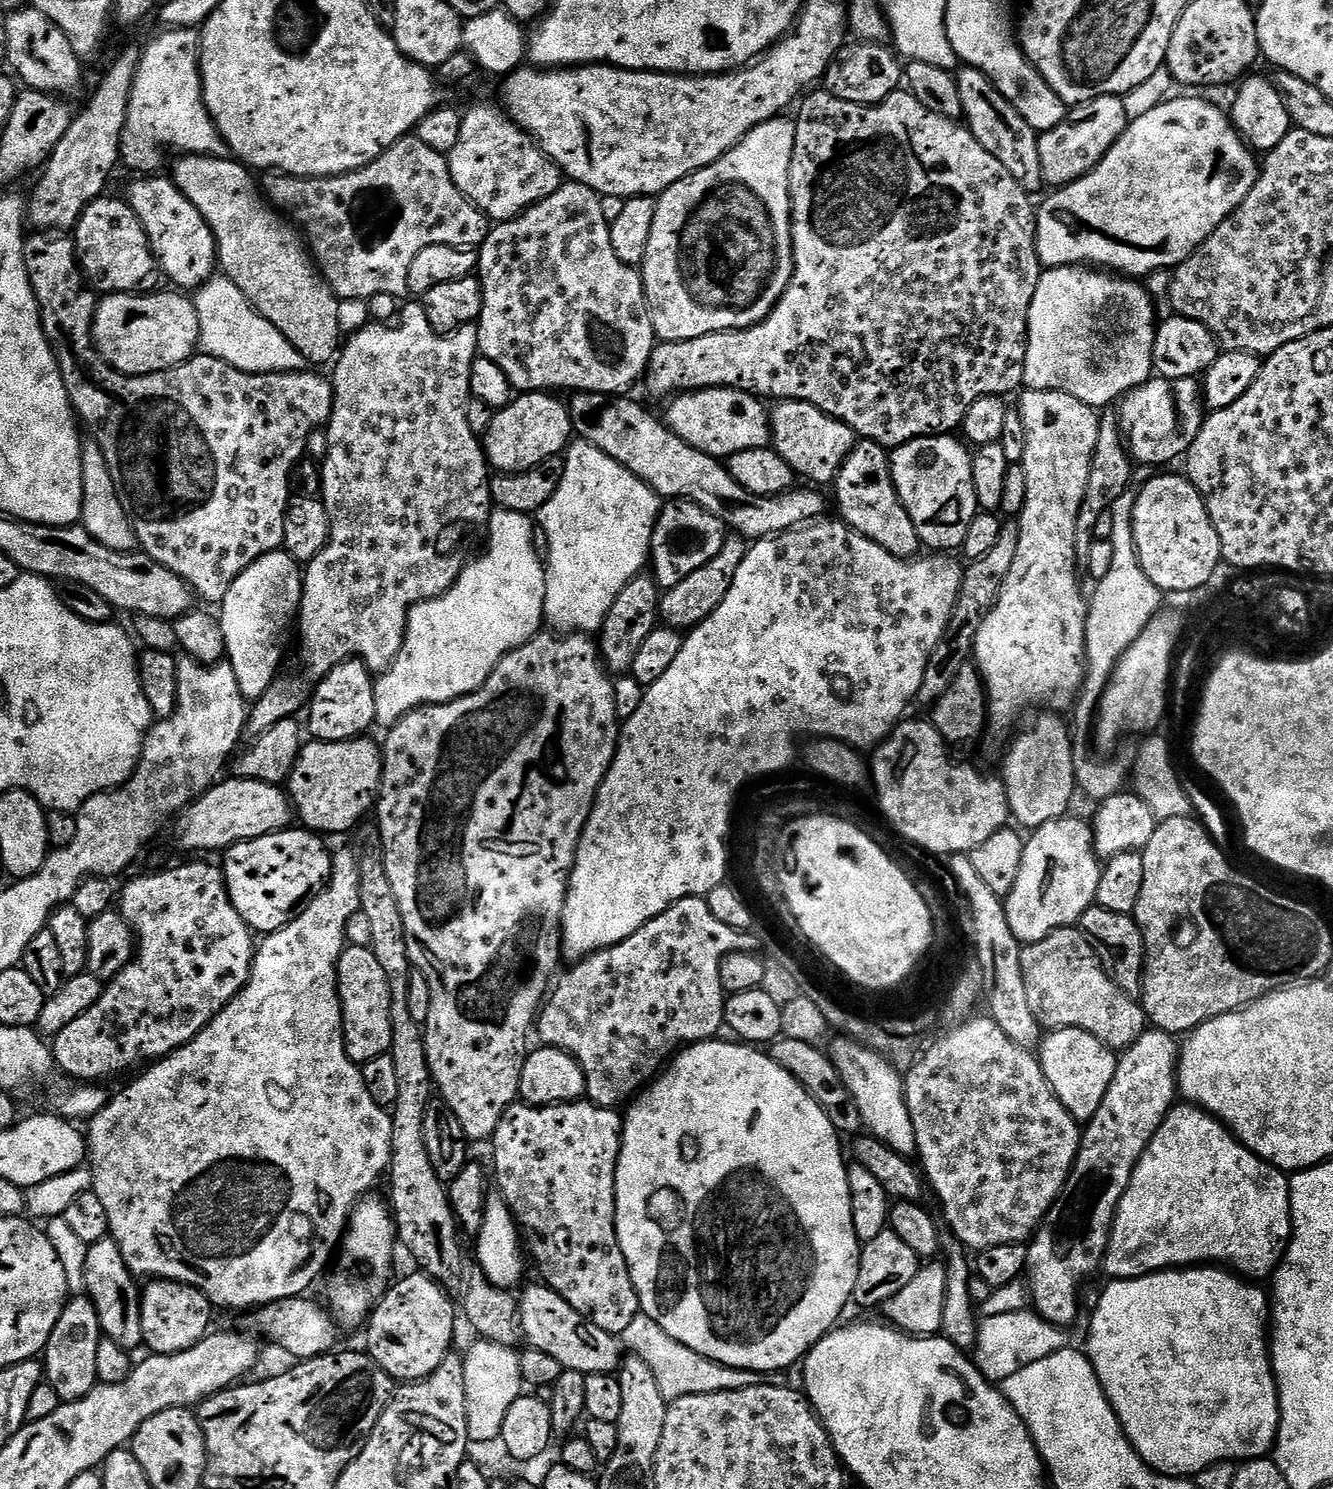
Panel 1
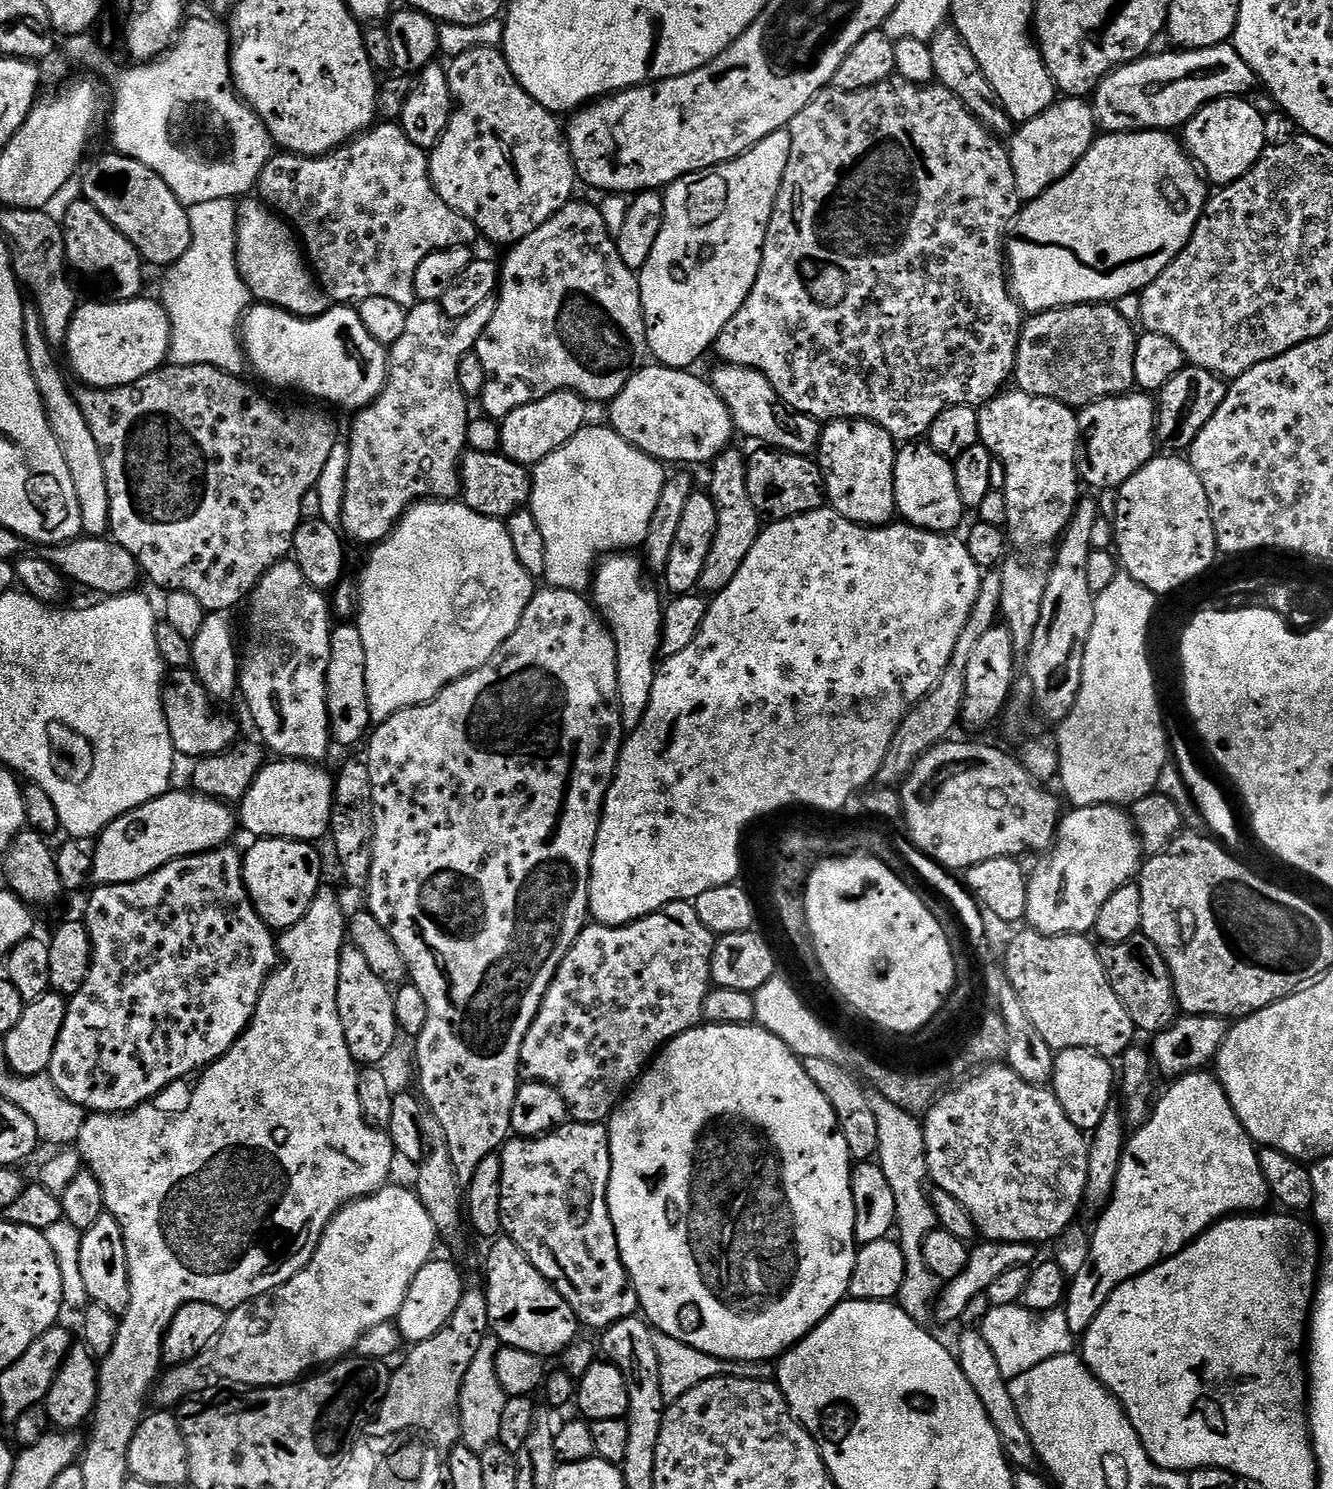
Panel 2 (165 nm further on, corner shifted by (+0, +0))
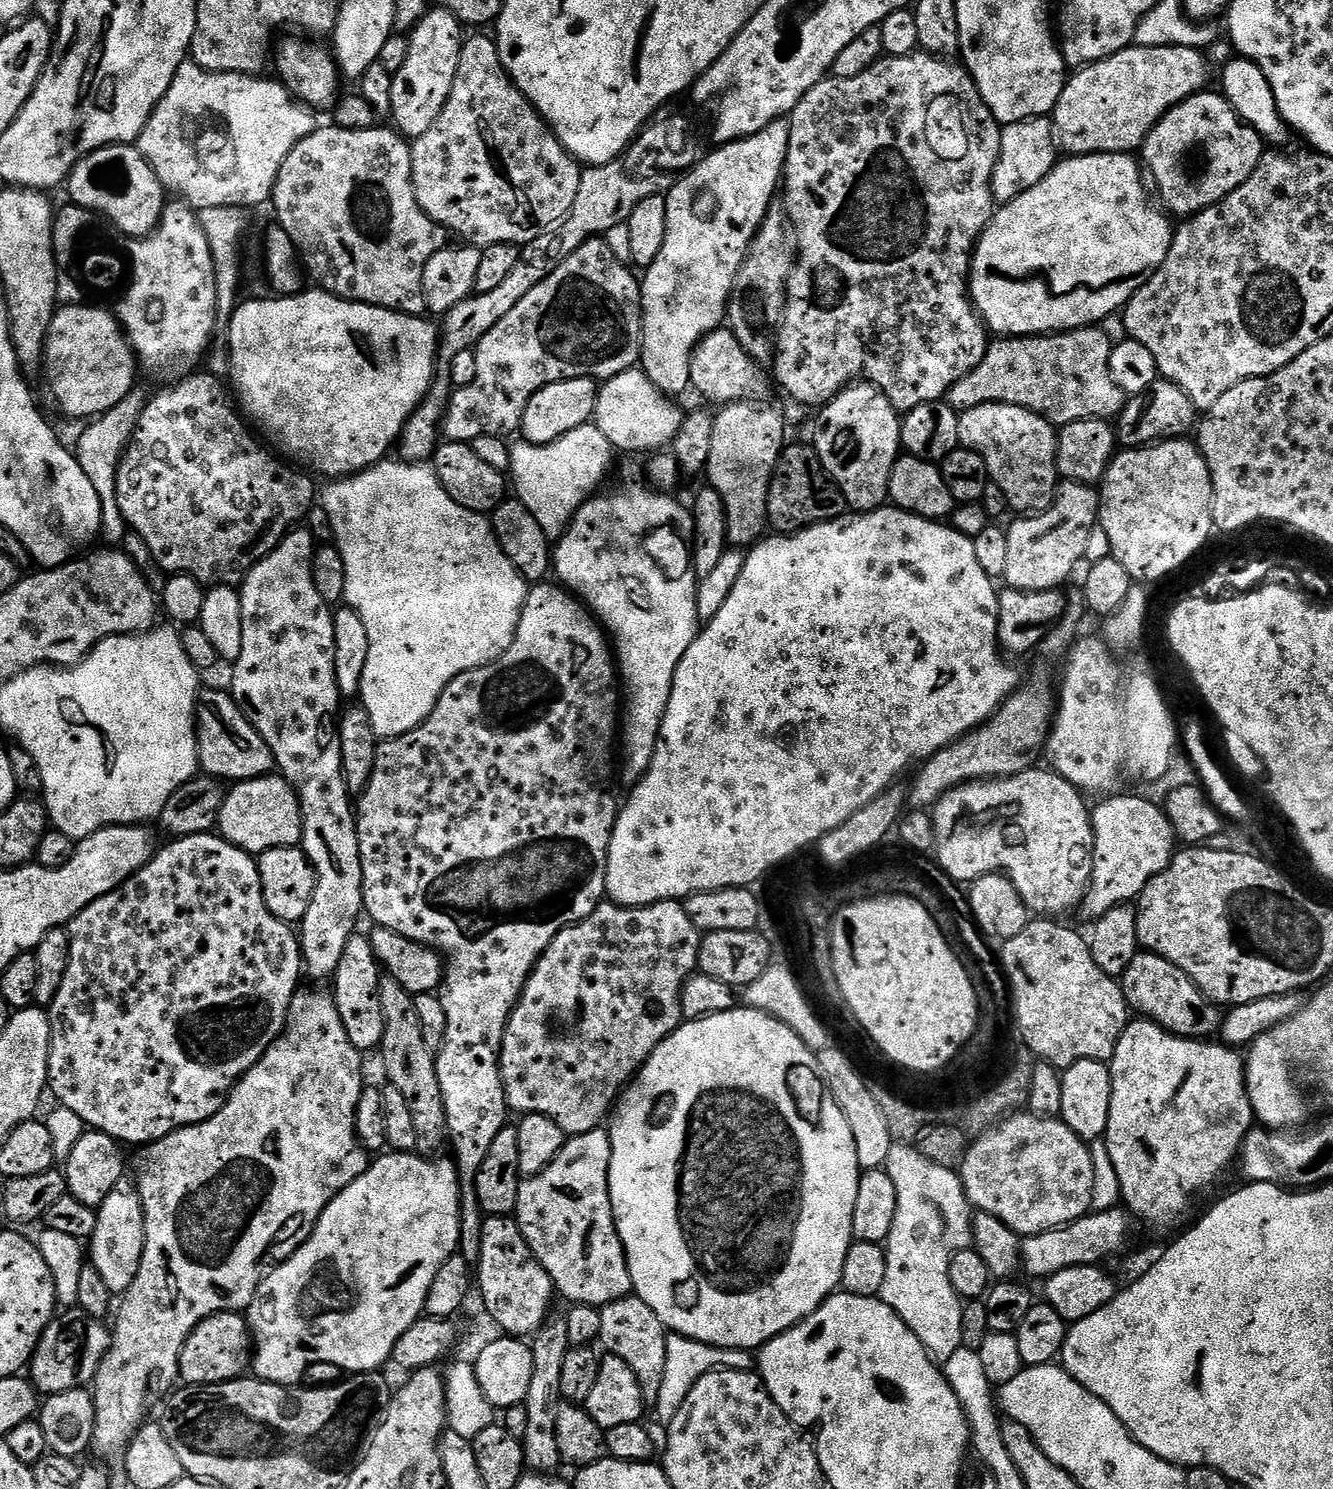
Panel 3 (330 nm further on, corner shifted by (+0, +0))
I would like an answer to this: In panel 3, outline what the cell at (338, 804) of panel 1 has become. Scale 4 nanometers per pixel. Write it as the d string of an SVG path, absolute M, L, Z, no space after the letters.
M279 775L260 776L257 780L241 780L233 792L224 797L218 821L219 835L249 854L259 854L271 848L294 848L304 835L304 820L300 816L295 795L280 792Z

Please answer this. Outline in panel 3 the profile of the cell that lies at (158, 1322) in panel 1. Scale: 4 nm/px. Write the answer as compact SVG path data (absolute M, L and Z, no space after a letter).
M219 1312L206 1318L192 1331L182 1346L178 1371L188 1386L224 1384L245 1375L250 1364L250 1338L247 1321L240 1312Z

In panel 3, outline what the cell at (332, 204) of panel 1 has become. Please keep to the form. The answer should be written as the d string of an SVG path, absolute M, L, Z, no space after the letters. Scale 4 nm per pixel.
M335 126L317 127L315 132L302 138L294 146L294 150L290 150L286 162L282 162L282 166L278 170L278 178L274 182L270 208L276 211L275 223L282 230L286 230L286 234L290 234L296 247L299 263L303 265L311 279L313 276L317 280L315 283L321 289L344 300L373 304L379 308L389 308L395 312L405 312L411 316L424 316L428 312L428 303L422 290L424 267L426 262L430 262L430 258L434 258L434 254L449 247L450 233L447 228L431 220L422 210L422 206L418 206L418 198L414 194L414 186L412 185L412 145L399 131L393 130L391 127L388 128L377 126L370 130L346 130Z

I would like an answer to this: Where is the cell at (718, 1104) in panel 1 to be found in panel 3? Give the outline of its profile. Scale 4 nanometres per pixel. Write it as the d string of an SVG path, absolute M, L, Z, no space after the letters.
M737 1006L731 1008L729 1012L681 1023L679 1028L673 1030L656 1047L654 1054L650 1054L650 1058L641 1066L635 1079L620 1093L614 1105L614 1111L610 1116L610 1135L612 1137L612 1153L610 1154L610 1170L608 1171L608 1193L612 1199L612 1219L616 1222L616 1233L620 1235L620 1241L628 1259L632 1291L654 1312L669 1333L685 1336L703 1344L710 1344L714 1348L759 1350L764 1345L769 1344L774 1337L789 1332L796 1324L801 1324L807 1316L817 1312L821 1304L841 1287L842 1266L846 1266L846 1254L852 1249L854 1243L852 1234L854 1202L858 1202L858 1182L862 1175L862 1169L858 1162L858 1150L854 1146L854 1138L850 1134L848 1125L844 1122L844 1117L834 1107L833 1101L826 1098L824 1079L820 1077L816 1070L813 1049L806 1047L802 1040L781 1020L776 1020L773 1016L759 1012L756 1008Z

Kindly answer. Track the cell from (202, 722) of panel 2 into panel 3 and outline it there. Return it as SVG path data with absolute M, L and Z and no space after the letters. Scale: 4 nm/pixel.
M201 691L196 699L196 750L200 755L200 768L207 775L221 781L239 782L241 780L257 780L260 776L269 775L273 771L274 761L270 746L258 734L258 730L242 714L242 710L227 691Z

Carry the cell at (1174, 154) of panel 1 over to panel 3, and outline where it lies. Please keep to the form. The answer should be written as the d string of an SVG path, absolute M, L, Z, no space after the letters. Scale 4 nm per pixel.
M1099 152L1089 156L1068 156L1061 159L1052 169L1052 173L1042 178L1042 182L1038 182L1038 186L1026 190L1026 194L1014 198L1014 202L997 207L993 211L992 220L984 227L984 232L976 243L976 251L972 253L970 273L972 303L975 304L976 311L980 313L980 319L984 321L989 333L1003 338L1069 332L1075 328L1099 325L1107 316L1123 309L1129 298L1166 262L1166 254L1170 250L1174 235L1174 224L1171 224L1173 221L1159 207L1156 209L1148 205L1148 192L1140 181L1140 172L1142 176L1142 168L1137 157L1127 152Z

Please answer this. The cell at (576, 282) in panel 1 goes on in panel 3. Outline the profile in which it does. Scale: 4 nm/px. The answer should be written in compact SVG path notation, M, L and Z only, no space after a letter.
M597 238L582 242L582 246L578 246L578 250L574 250L574 254L570 254L570 258L566 258L566 262L562 262L562 266L558 266L558 270L554 270L554 274L542 278L542 282L538 282L538 286L534 286L534 290L530 290L530 294L526 294L526 298L522 298L522 302L518 302L518 306L514 306L514 310L510 310L510 314L506 314L506 318L502 318L502 322L495 324L476 343L474 351L478 362L478 374L474 374L474 382L470 382L470 386L455 389L451 398L448 399L448 409L442 425L443 439L453 444L471 444L474 438L483 436L511 437L511 432L514 434L520 432L522 414L526 414L526 406L530 406L530 398L534 398L534 394L538 394L538 390L542 390L554 382L562 382L570 378L589 376L594 381L603 382L637 367L640 363L640 338L644 334L644 318L640 307L641 281L635 274L637 275L627 263L619 261L614 256L614 250L610 250L607 239Z

